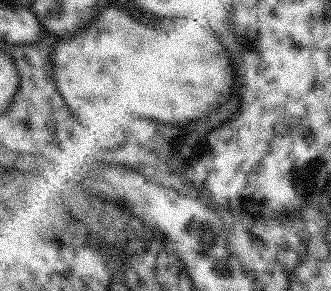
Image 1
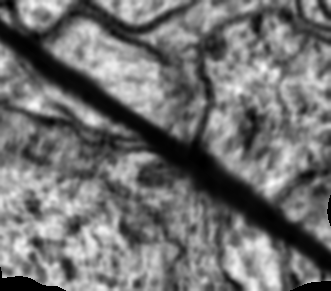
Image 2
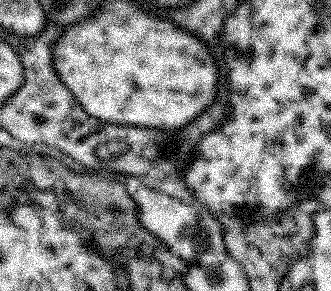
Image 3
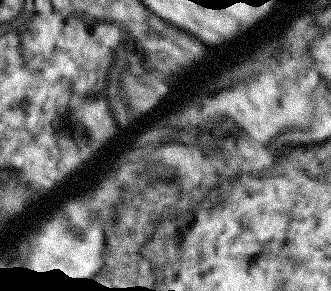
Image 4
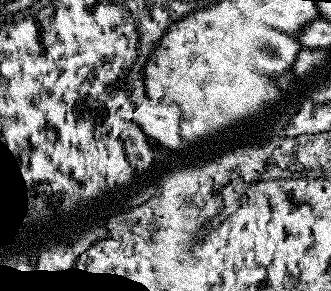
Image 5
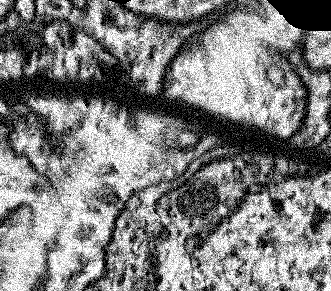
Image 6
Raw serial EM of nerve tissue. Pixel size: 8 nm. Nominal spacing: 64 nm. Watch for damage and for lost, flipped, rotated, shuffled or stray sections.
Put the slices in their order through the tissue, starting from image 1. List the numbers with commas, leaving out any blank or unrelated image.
1, 3, 5, 4, 2, 6

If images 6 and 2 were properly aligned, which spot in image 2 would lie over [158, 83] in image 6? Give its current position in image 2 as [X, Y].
[170, 67]

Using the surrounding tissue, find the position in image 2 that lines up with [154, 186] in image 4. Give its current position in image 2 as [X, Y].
[164, 187]

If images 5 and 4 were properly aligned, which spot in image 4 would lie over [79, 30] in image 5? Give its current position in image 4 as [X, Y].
[57, 40]

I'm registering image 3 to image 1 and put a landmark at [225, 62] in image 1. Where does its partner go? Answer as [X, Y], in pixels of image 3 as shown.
[217, 70]

